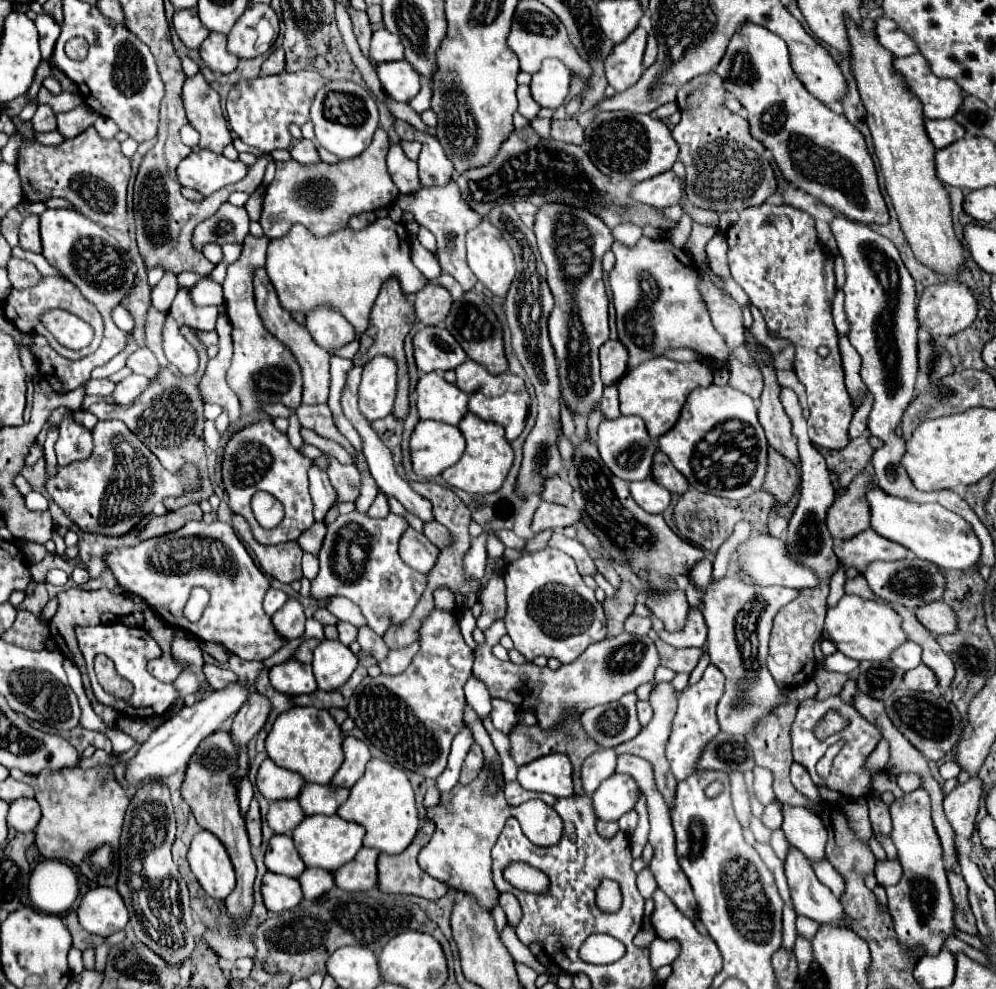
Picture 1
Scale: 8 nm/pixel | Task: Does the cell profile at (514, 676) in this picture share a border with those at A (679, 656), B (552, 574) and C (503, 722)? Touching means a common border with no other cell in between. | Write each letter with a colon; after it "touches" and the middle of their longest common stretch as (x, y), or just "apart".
A: touches (658, 653)
B: touches (584, 651)
C: touches (509, 701)

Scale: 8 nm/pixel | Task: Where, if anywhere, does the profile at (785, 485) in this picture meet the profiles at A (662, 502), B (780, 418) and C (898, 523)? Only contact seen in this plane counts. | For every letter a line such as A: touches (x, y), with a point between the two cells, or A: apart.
A: apart
B: touches (781, 455)
C: apart

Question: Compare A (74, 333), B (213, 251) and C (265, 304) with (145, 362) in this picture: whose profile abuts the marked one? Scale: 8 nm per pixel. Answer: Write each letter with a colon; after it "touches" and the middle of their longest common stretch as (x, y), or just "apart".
A: apart
B: apart
C: apart

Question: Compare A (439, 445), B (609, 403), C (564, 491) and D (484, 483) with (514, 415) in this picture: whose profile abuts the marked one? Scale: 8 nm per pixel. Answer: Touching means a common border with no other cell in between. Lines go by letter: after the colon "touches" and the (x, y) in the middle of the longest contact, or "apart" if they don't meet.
A: apart
B: apart
C: apart
D: touches (491, 421)

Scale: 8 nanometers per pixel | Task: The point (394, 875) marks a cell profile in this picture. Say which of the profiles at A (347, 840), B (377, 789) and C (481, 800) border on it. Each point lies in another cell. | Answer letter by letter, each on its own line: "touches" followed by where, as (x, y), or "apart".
A: apart
B: touches (406, 847)
C: touches (420, 851)

